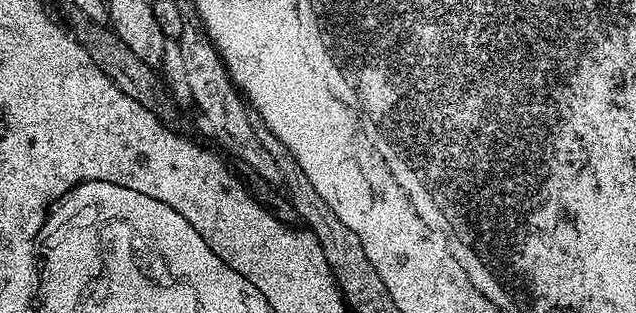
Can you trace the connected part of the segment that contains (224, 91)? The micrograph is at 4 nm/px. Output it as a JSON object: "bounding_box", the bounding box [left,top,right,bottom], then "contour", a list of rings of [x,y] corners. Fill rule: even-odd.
{"bounding_box":[176,21,281,185],"contour":[[[188,21],[184,25],[184,33],[176,42],[184,65],[184,81],[188,81],[190,90],[189,102],[198,106],[203,121],[210,126],[215,141],[219,143],[217,146],[231,160],[233,160],[232,158],[239,159],[251,171],[251,176],[263,179],[265,183],[271,185],[281,184],[280,165],[276,165],[272,153],[268,153],[268,149],[264,149],[264,145],[260,145],[260,137],[256,137],[256,123],[248,110],[248,104],[242,93],[234,86],[228,65],[222,60],[221,53],[214,47],[209,32],[201,22]]]}

